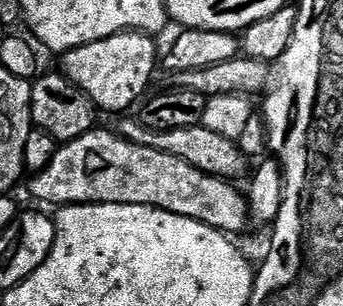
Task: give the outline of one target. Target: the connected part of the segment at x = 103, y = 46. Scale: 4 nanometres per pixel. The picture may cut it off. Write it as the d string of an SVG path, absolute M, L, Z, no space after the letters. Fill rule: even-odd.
M117 33L61 54L60 72L80 91L87 93L101 112L103 109L106 113L122 115L147 96L146 88L154 77L154 68L160 65L160 49L158 53L154 41L149 33Z

